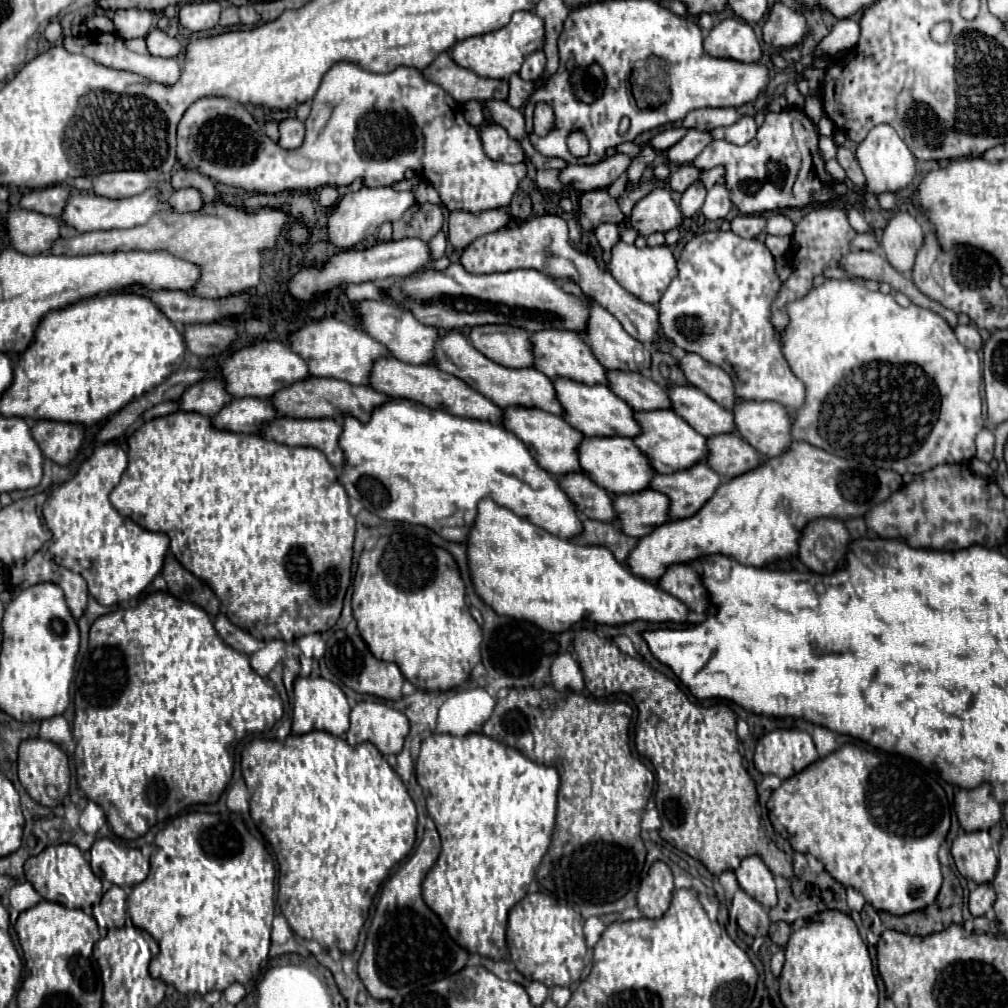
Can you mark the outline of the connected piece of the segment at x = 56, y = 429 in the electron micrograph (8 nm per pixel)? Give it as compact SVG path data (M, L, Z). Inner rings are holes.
M37 420L31 428L31 436L43 450L45 458L59 466L67 466L83 442L83 428L67 422Z

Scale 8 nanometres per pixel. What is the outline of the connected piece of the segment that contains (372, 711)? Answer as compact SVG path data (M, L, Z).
M363 700L351 710L347 742L351 746L371 742L381 754L399 754L409 734L409 720L403 712L377 700Z

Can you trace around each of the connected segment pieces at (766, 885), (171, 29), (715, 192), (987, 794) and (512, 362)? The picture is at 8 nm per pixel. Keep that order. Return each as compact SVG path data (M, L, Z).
M753 854L743 858L741 866L735 870L739 886L753 896L759 904L773 908L777 904L777 888L775 888L775 878L771 870L765 866L765 862Z
M159 18L159 28L165 30L169 36L177 36L179 34L179 20L177 18Z
M715 184L711 190L707 190L707 198L701 206L701 212L707 220L723 220L729 208L731 208L731 200L723 184Z
M987 782L977 788L959 790L954 806L959 824L965 832L989 830L1001 820L1001 804L993 798Z
M475 326L469 332L469 340L499 366L519 368L533 364L529 334L515 326Z

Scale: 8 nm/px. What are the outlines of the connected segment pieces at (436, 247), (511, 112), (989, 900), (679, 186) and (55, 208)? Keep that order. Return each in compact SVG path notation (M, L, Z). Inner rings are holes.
M441 230L431 242L431 254L433 254L433 260L437 260L437 258L441 258L443 254L445 254L445 246L447 246L447 234Z
M487 100L485 102L485 120L503 126L507 130L509 138L515 138L517 142L521 142L525 138L525 134L527 134L523 114L519 110L515 110L515 108L511 108L507 102Z
M979 884L969 894L969 912L973 916L983 916L995 902L995 890L991 884Z
M679 166L679 168L673 168L673 172L671 172L671 176L669 176L669 186L671 186L671 190L675 190L675 192L683 192L683 190L687 190L697 178L699 178L699 172L701 170L697 170L695 166Z
M47 186L47 188L37 188L37 190L31 190L29 194L25 194L21 198L19 206L25 208L25 210L39 212L39 214L59 216L63 212L65 198L67 198L67 190L65 188Z

